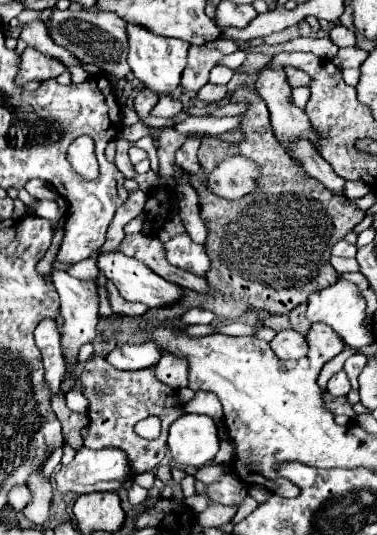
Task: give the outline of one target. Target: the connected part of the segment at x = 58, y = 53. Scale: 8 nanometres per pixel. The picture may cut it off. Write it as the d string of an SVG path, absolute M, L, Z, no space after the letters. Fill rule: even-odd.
M34 20L34 22L28 22L24 24L24 30L20 34L20 38L34 50L42 52L44 56L50 56L54 60L60 60L66 68L82 68L84 62L78 60L72 52L68 52L66 48L62 46L56 46L50 36L46 34L46 26L42 24L42 20Z

